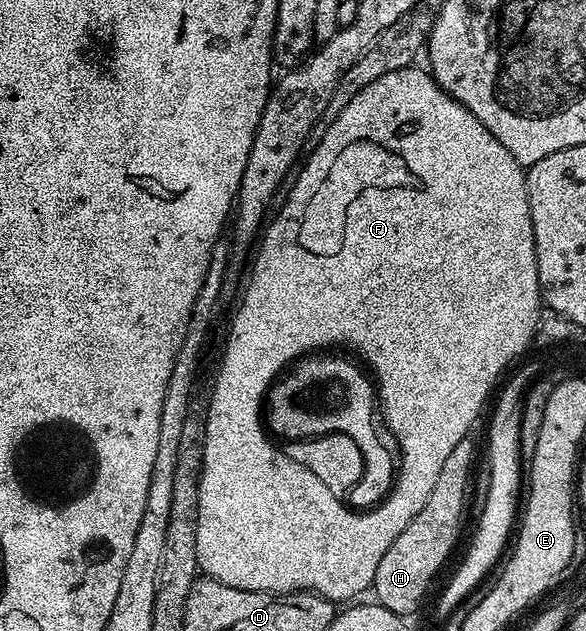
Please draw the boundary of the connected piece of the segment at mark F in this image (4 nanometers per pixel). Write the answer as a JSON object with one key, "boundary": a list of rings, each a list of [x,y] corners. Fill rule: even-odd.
{"boundary":[[[412,67],[412,68],[410,68],[410,69],[398,69],[398,70],[397,70],[397,71],[389,71],[389,75],[381,75],[381,79],[373,79],[373,83],[369,83],[369,87],[365,87],[365,88],[364,88],[364,89],[362,89],[362,90],[361,90],[361,91],[357,91],[357,95],[353,95],[353,99],[349,99],[349,103],[348,103],[348,104],[347,104],[347,106],[346,106],[346,107],[344,107],[344,108],[343,108],[343,110],[342,110],[342,111],[341,111],[341,115],[337,115],[337,116],[336,116],[336,117],[332,117],[332,118],[330,118],[330,121],[329,121],[329,124],[331,124],[331,126],[329,126],[329,127],[328,127],[328,129],[327,129],[327,130],[325,130],[325,131],[324,131],[324,133],[323,133],[323,138],[321,138],[321,139],[320,139],[320,141],[319,141],[319,142],[317,142],[317,143],[316,143],[316,145],[315,145],[315,150],[313,150],[313,151],[312,151],[312,153],[311,153],[311,154],[309,154],[309,153],[310,153],[310,152],[308,152],[308,153],[307,153],[307,154],[306,154],[306,157],[307,157],[307,156],[308,156],[308,157],[307,157],[307,162],[305,162],[305,161],[306,161],[306,157],[305,157],[305,160],[304,160],[304,161],[303,161],[303,162],[302,162],[302,165],[303,165],[303,164],[304,164],[304,165],[303,165],[303,170],[301,170],[301,171],[300,171],[300,173],[299,173],[299,178],[297,178],[297,179],[296,179],[296,181],[295,181],[295,182],[293,182],[293,181],[294,181],[294,180],[292,180],[292,181],[291,181],[291,182],[290,182],[290,185],[291,185],[291,184],[292,184],[292,185],[291,185],[291,190],[289,190],[289,189],[290,189],[290,185],[289,185],[289,188],[288,188],[288,189],[287,189],[287,190],[286,190],[286,193],[287,193],[287,192],[288,192],[288,193],[287,193],[287,198],[285,198],[285,199],[284,199],[284,201],[283,201],[283,206],[281,206],[281,207],[280,207],[280,209],[279,209],[279,214],[277,214],[277,215],[276,215],[276,217],[275,217],[275,218],[273,218],[273,217],[274,217],[274,216],[272,216],[272,217],[271,217],[271,218],[270,218],[270,221],[269,221],[269,224],[268,224],[268,225],[267,225],[267,226],[266,226],[266,228],[264,228],[264,229],[263,229],[263,230],[262,230],[262,233],[261,233],[261,238],[262,238],[262,237],[263,237],[263,242],[261,242],[261,243],[260,243],[260,245],[259,245],[259,254],[257,254],[257,255],[256,255],[256,257],[255,257],[255,266],[253,266],[253,267],[252,267],[252,269],[251,269],[251,278],[249,278],[249,279],[248,279],[248,281],[247,281],[247,290],[245,290],[245,291],[244,291],[244,293],[243,293],[243,302],[241,302],[241,303],[240,303],[240,305],[239,305],[239,310],[237,310],[237,311],[236,311],[236,313],[235,313],[235,318],[233,318],[233,319],[232,319],[232,321],[231,321],[231,334],[229,334],[229,335],[228,335],[228,337],[227,337],[227,346],[225,346],[225,347],[224,347],[224,349],[223,349],[223,362],[221,362],[221,363],[220,363],[220,364],[219,364],[219,365],[217,365],[217,372],[218,372],[218,373],[220,373],[220,375],[225,375],[225,377],[229,377],[229,379],[233,379],[233,381],[213,381],[213,388],[214,388],[214,389],[215,389],[215,390],[217,390],[217,391],[221,391],[221,393],[225,393],[225,395],[209,395],[209,400],[208,400],[208,401],[207,401],[207,403],[208,403],[208,405],[207,405],[207,406],[205,406],[205,412],[206,412],[206,414],[207,414],[207,422],[206,422],[206,423],[205,423],[205,439],[204,439],[204,440],[203,440],[203,470],[202,470],[202,471],[201,471],[201,479],[200,479],[200,480],[199,480],[199,506],[198,506],[198,507],[197,507],[197,563],[198,563],[198,564],[199,564],[199,569],[200,569],[200,570],[202,570],[202,572],[203,572],[203,573],[204,573],[204,574],[206,574],[206,576],[208,576],[208,577],[212,577],[212,578],[213,578],[213,579],[214,579],[214,581],[220,581],[220,582],[221,582],[221,583],[225,583],[225,584],[226,584],[226,585],[228,585],[228,586],[229,586],[229,587],[237,587],[237,588],[238,588],[238,589],[244,589],[244,590],[245,590],[245,591],[261,591],[261,592],[262,592],[262,593],[298,593],[298,592],[300,592],[300,591],[310,591],[310,592],[312,592],[312,593],[320,593],[320,595],[322,595],[322,596],[323,596],[323,597],[326,597],[326,598],[327,598],[327,600],[329,600],[329,601],[334,601],[334,602],[336,602],[336,603],[342,603],[342,601],[347,601],[347,600],[348,600],[348,601],[347,601],[347,602],[350,602],[350,601],[351,601],[351,600],[352,600],[352,599],[355,599],[355,598],[351,598],[351,599],[350,599],[350,597],[355,597],[355,596],[357,596],[357,595],[358,595],[358,593],[363,593],[363,592],[365,592],[365,591],[366,591],[366,589],[367,589],[367,592],[368,592],[368,590],[370,590],[370,589],[371,589],[371,588],[372,588],[372,586],[374,586],[374,584],[375,584],[375,576],[376,576],[376,575],[377,575],[377,567],[378,567],[378,565],[379,565],[379,564],[381,564],[381,558],[382,558],[382,557],[384,557],[384,556],[385,556],[385,551],[389,551],[389,547],[390,547],[390,546],[391,546],[391,544],[392,544],[392,543],[393,543],[393,539],[397,539],[397,535],[401,535],[401,531],[405,531],[405,527],[409,527],[409,523],[413,523],[413,515],[417,515],[417,511],[421,511],[421,507],[425,507],[425,502],[427,502],[427,501],[428,501],[428,500],[429,500],[429,494],[431,494],[431,493],[432,493],[432,491],[433,491],[433,487],[434,487],[434,485],[436,485],[436,483],[437,483],[437,479],[438,479],[438,477],[439,477],[439,476],[440,476],[440,475],[441,475],[441,467],[445,467],[445,463],[446,463],[446,461],[448,461],[448,460],[449,460],[449,455],[453,455],[453,447],[457,447],[457,443],[461,443],[461,442],[462,442],[462,441],[465,441],[465,440],[468,440],[468,437],[469,437],[469,434],[470,434],[470,433],[467,433],[467,432],[469,432],[469,431],[470,431],[470,429],[471,429],[471,428],[473,428],[473,427],[474,427],[474,425],[475,425],[475,420],[477,420],[477,419],[478,419],[478,417],[479,417],[479,412],[481,412],[481,411],[482,411],[482,409],[483,409],[483,404],[485,404],[485,403],[486,403],[486,401],[487,401],[487,396],[489,396],[489,395],[490,395],[490,393],[491,393],[491,388],[493,388],[493,387],[494,387],[494,385],[495,385],[495,380],[497,380],[497,379],[498,379],[498,377],[499,377],[499,376],[501,376],[501,375],[502,375],[502,373],[503,373],[503,368],[505,368],[505,367],[506,367],[506,365],[507,365],[507,364],[509,364],[509,363],[510,363],[510,361],[511,361],[511,360],[513,360],[513,359],[514,359],[514,357],[519,357],[519,356],[521,356],[521,355],[522,355],[522,353],[523,353],[523,352],[525,352],[525,351],[526,351],[526,349],[527,349],[527,344],[529,344],[529,345],[531,345],[531,344],[532,344],[532,342],[534,342],[534,340],[535,340],[535,331],[536,331],[536,329],[537,329],[537,327],[538,327],[538,325],[539,325],[539,321],[540,321],[540,318],[541,318],[541,294],[540,294],[540,292],[539,292],[539,276],[538,276],[538,275],[537,275],[537,255],[536,255],[536,254],[535,254],[535,240],[534,240],[534,239],[533,239],[533,223],[532,223],[532,222],[531,222],[531,212],[530,212],[530,211],[529,211],[529,199],[528,199],[528,198],[527,198],[527,174],[526,174],[526,172],[525,172],[525,169],[524,169],[524,166],[522,166],[522,165],[519,165],[519,164],[518,164],[518,163],[517,163],[517,159],[513,159],[513,155],[509,155],[509,151],[505,151],[505,147],[501,147],[501,143],[497,143],[497,139],[496,139],[496,138],[495,138],[495,137],[494,137],[494,136],[493,136],[493,135],[492,135],[492,134],[491,134],[491,133],[490,133],[490,132],[489,132],[489,130],[488,130],[488,129],[486,129],[486,127],[485,127],[485,126],[483,126],[483,124],[482,124],[482,123],[481,123],[481,119],[477,119],[477,118],[476,118],[476,117],[474,117],[474,116],[473,116],[473,115],[472,115],[472,113],[470,113],[470,112],[469,112],[469,110],[467,110],[467,109],[466,109],[466,108],[465,108],[465,107],[464,107],[464,106],[463,106],[463,104],[461,104],[461,103],[460,103],[460,101],[455,101],[455,100],[454,100],[454,99],[452,99],[452,98],[451,98],[451,96],[449,96],[449,95],[448,95],[448,94],[447,94],[447,93],[446,93],[446,92],[445,92],[445,91],[444,91],[444,89],[443,89],[443,88],[442,88],[442,87],[440,87],[440,85],[438,85],[438,84],[437,84],[437,82],[435,82],[435,79],[434,79],[434,77],[432,77],[432,76],[431,76],[431,74],[430,74],[430,72],[428,72],[428,70],[427,70],[427,69],[426,69],[426,68],[423,68],[423,69],[419,69],[419,68],[420,68],[420,67]],[[283,345],[289,345],[289,347],[293,347],[293,350],[292,350],[292,351],[291,351],[291,352],[290,352],[290,353],[291,353],[291,354],[292,354],[292,353],[303,353],[303,352],[305,352],[305,351],[310,351],[310,350],[312,350],[312,348],[313,348],[313,347],[317,347],[317,348],[319,348],[319,349],[321,349],[321,350],[324,350],[324,351],[334,351],[334,350],[338,350],[338,349],[340,349],[340,350],[350,350],[350,352],[351,352],[351,353],[352,353],[352,354],[354,354],[354,356],[355,356],[355,357],[356,357],[356,358],[358,358],[358,360],[359,360],[359,361],[360,361],[360,362],[362,362],[362,364],[363,364],[363,365],[364,365],[364,366],[366,366],[366,368],[367,368],[367,369],[368,369],[368,370],[369,370],[369,373],[370,373],[370,376],[371,376],[371,377],[372,377],[372,378],[373,378],[373,384],[374,384],[374,386],[375,386],[375,388],[376,388],[376,390],[377,390],[377,401],[378,401],[378,404],[379,404],[379,405],[380,405],[380,406],[381,406],[381,417],[382,417],[382,420],[387,420],[387,419],[393,419],[393,427],[394,427],[394,429],[396,429],[396,431],[397,431],[397,432],[398,432],[398,434],[400,434],[400,435],[401,435],[401,440],[402,440],[402,444],[401,444],[401,460],[402,460],[402,466],[401,466],[401,467],[402,467],[402,468],[403,468],[403,476],[402,476],[402,478],[401,478],[401,479],[400,479],[400,481],[399,481],[399,490],[397,490],[397,495],[396,495],[396,497],[389,497],[389,499],[385,499],[385,500],[384,500],[384,501],[382,501],[382,503],[380,503],[380,505],[377,505],[377,506],[374,506],[374,507],[371,507],[371,508],[368,508],[368,510],[369,510],[369,511],[368,511],[368,513],[354,513],[354,511],[353,511],[353,510],[351,510],[351,509],[346,509],[346,507],[345,507],[345,506],[343,506],[343,504],[344,504],[344,502],[343,502],[343,501],[342,501],[342,500],[340,500],[340,498],[337,498],[337,497],[335,497],[335,496],[334,496],[334,495],[332,495],[332,493],[328,493],[328,491],[327,491],[327,488],[325,488],[325,487],[324,487],[324,484],[323,484],[323,483],[321,483],[321,479],[317,479],[317,475],[316,475],[316,474],[315,474],[315,473],[314,473],[314,472],[313,472],[313,471],[309,471],[309,470],[308,470],[308,469],[307,469],[307,468],[306,468],[306,467],[289,467],[289,466],[287,466],[287,465],[286,465],[286,464],[285,464],[285,462],[284,462],[284,460],[283,460],[283,457],[279,457],[279,456],[277,456],[277,457],[275,457],[275,452],[274,452],[274,451],[273,451],[273,450],[272,450],[272,449],[271,449],[271,445],[267,445],[267,441],[263,441],[263,433],[259,433],[259,417],[255,417],[255,409],[259,409],[259,393],[263,393],[263,385],[267,385],[267,377],[271,377],[271,373],[274,373],[274,371],[275,371],[275,369],[276,369],[276,367],[277,367],[277,361],[278,361],[278,359],[275,359],[275,358],[274,358],[274,359],[269,359],[269,355],[267,355],[267,349],[275,349],[275,350],[277,350],[277,351],[278,351],[278,353],[279,353],[279,354],[281,354],[281,347],[283,347]]]}

